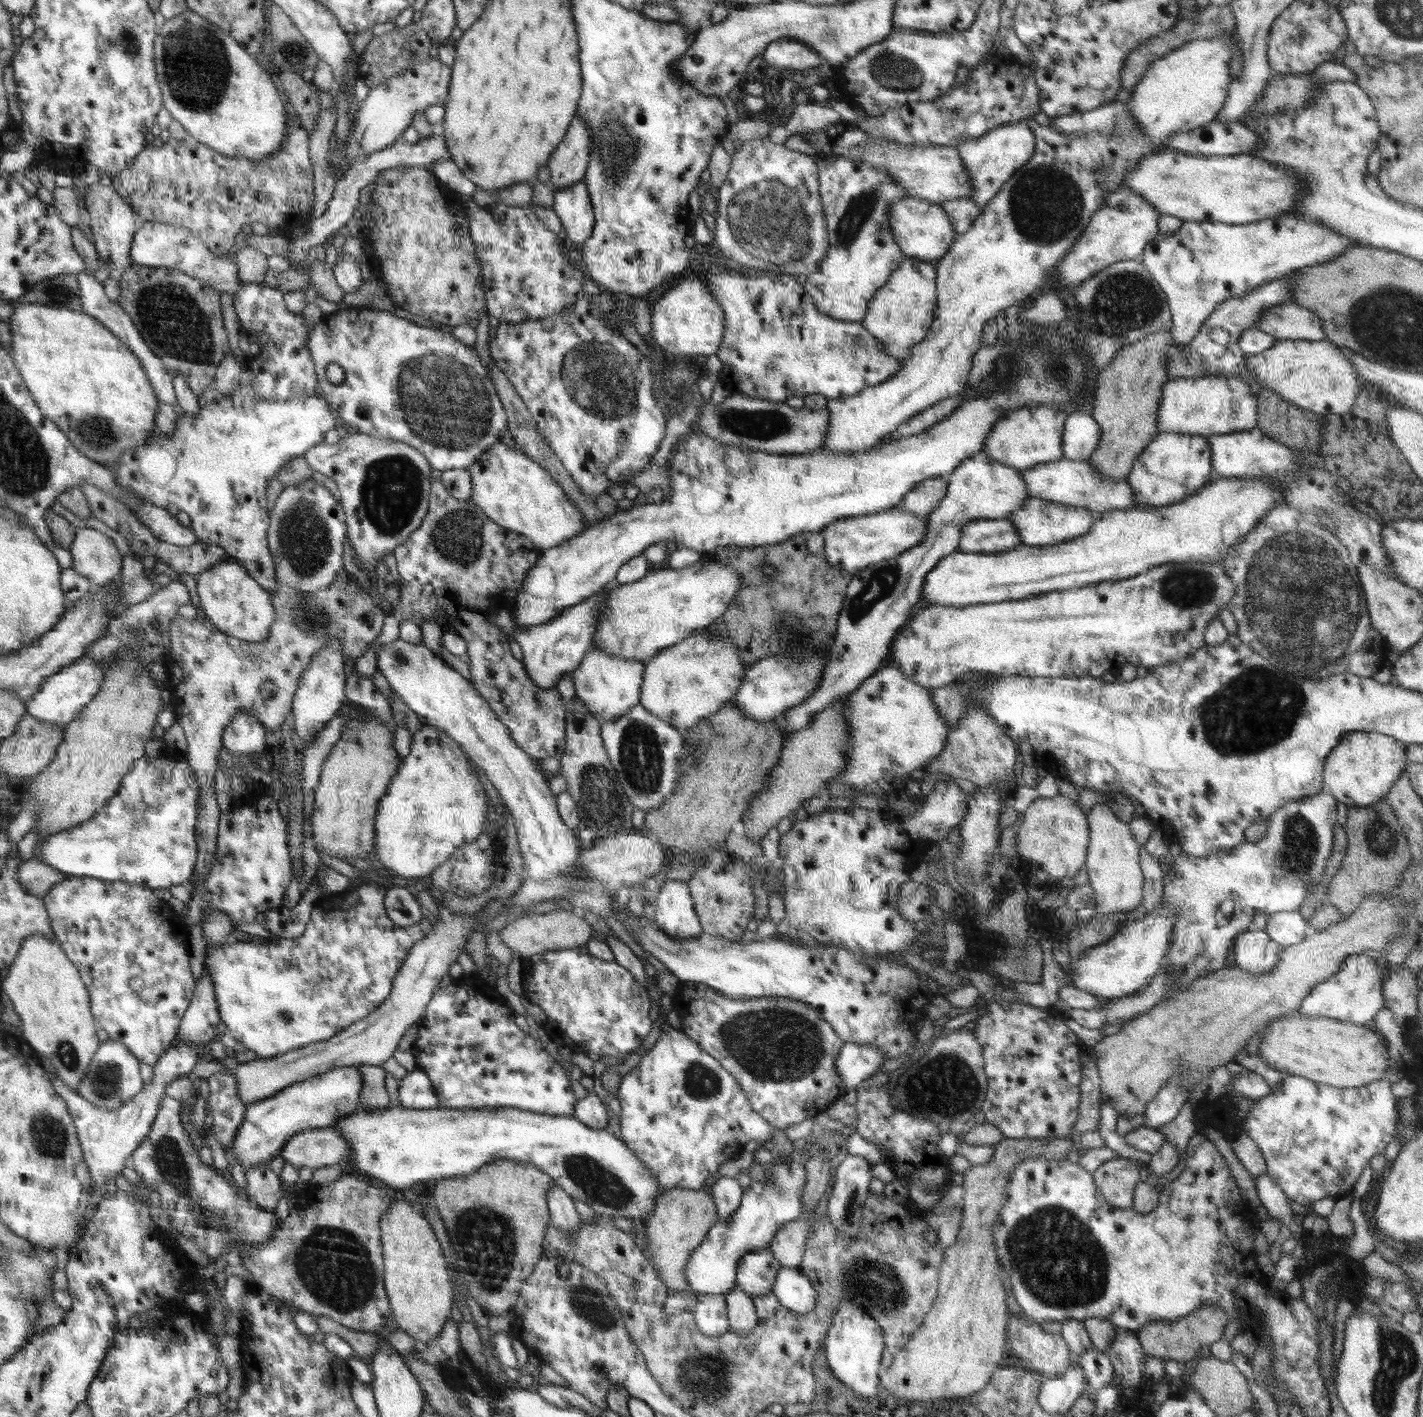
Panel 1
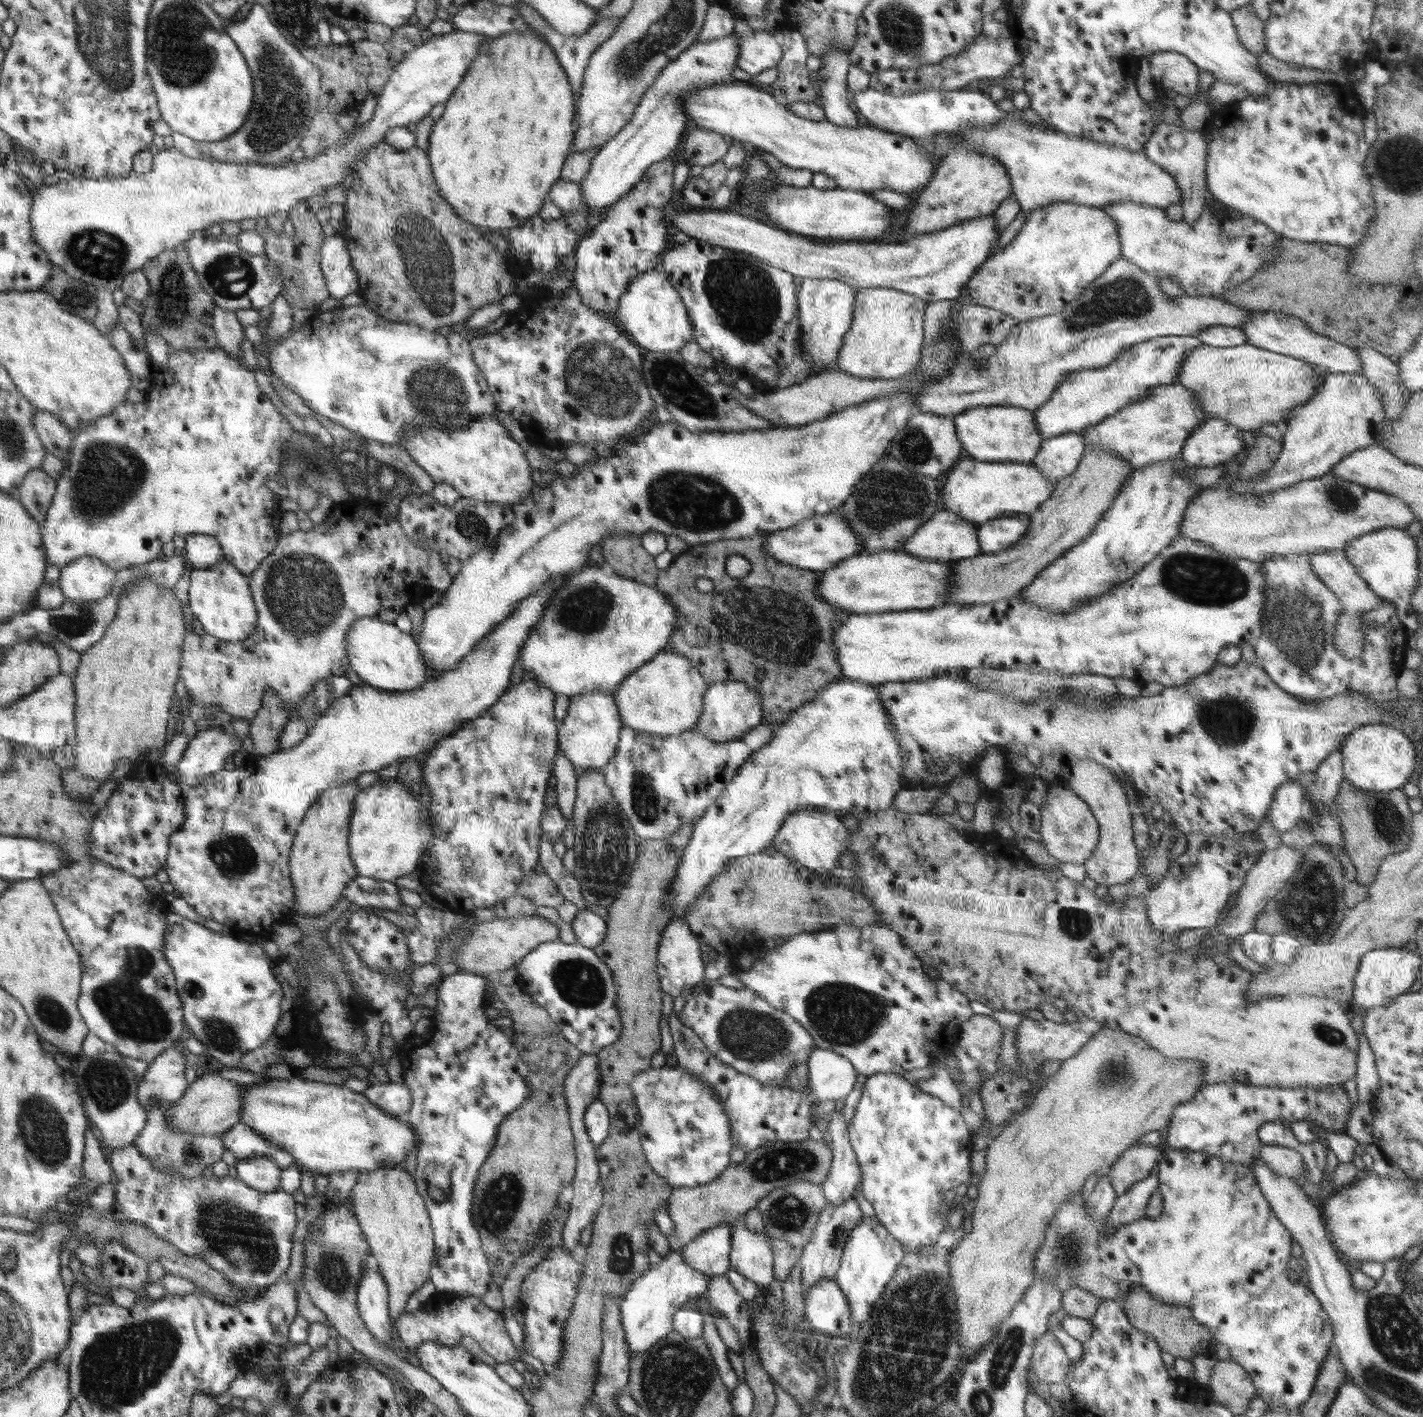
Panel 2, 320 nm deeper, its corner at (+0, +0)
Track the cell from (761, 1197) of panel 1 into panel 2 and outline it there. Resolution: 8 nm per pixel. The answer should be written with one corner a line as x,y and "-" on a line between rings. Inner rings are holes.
671,1251
658,1264
653,1264
621,1298
619,1304
620,1322
631,1358
634,1353
649,1350
654,1343
672,1332
673,1316
678,1307
686,1303
692,1294
698,1296
704,1290
708,1292
711,1278
712,1276
706,1276
703,1272
690,1268
688,1261
679,1251

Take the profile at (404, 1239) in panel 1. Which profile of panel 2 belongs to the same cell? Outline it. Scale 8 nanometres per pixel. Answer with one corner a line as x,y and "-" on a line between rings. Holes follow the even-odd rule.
402,1166
359,1172
357,1183
348,1197
354,1206
358,1225
366,1228
365,1239
374,1248
372,1261
387,1282
390,1316
400,1318
407,1300
429,1278
436,1241
424,1198
417,1191
416,1180

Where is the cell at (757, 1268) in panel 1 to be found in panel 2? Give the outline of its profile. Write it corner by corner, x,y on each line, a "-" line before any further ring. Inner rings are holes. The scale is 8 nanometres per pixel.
735,1226
731,1236
729,1252
730,1266
760,1286
774,1280
773,1252
770,1238
743,1226

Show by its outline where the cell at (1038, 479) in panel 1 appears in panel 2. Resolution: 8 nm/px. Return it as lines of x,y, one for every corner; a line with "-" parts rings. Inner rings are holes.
959,459
949,471
946,483
939,492
939,500
942,509
955,512
979,526
1000,516
1035,513
1048,500
1055,484
1029,463

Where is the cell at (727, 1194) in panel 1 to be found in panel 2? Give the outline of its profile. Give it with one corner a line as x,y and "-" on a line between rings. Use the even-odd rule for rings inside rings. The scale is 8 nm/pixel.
720,1225
702,1231
690,1244
678,1251
688,1261
690,1268
703,1272
706,1276
724,1275
731,1268
729,1252
732,1231
737,1225

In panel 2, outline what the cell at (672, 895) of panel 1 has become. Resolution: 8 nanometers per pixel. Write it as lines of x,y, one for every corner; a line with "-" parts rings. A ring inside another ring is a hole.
675,917
674,922
666,927
665,934
661,936
661,946
658,951
658,976
660,976
661,991
670,994
672,998
693,994
705,979
705,965
700,941
683,918

